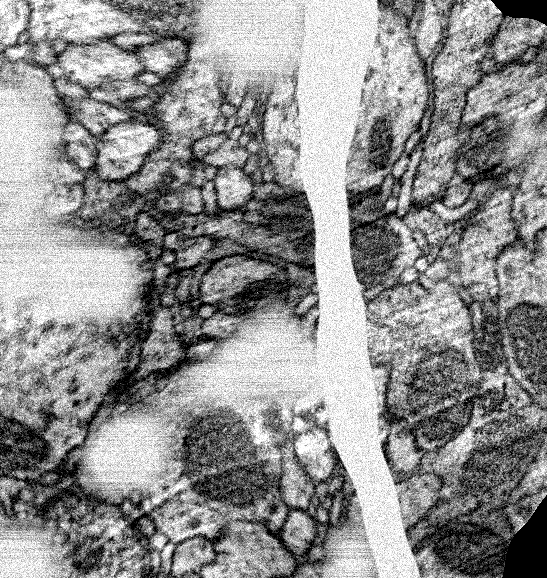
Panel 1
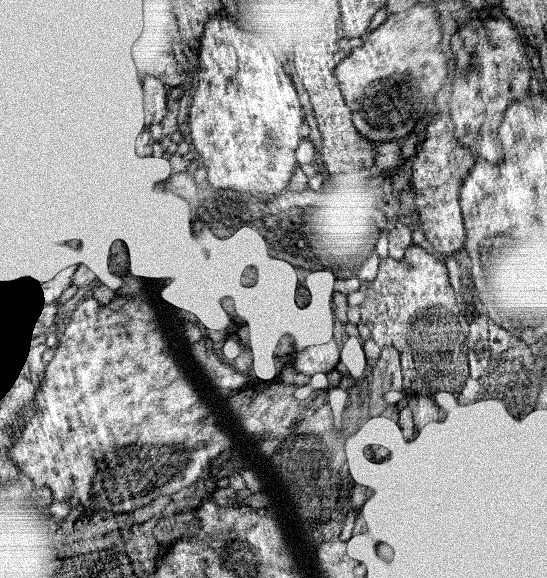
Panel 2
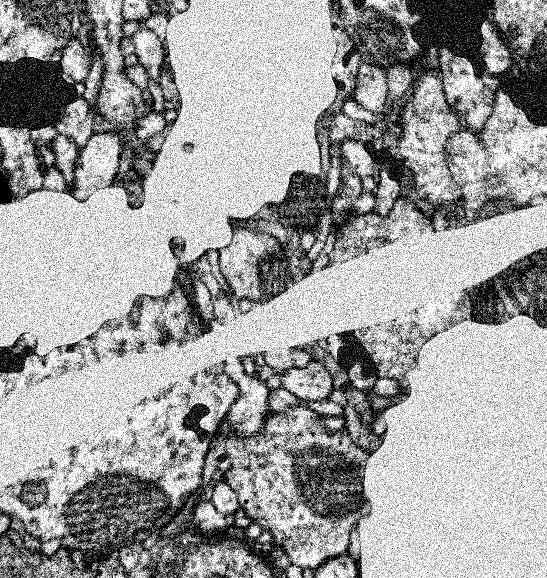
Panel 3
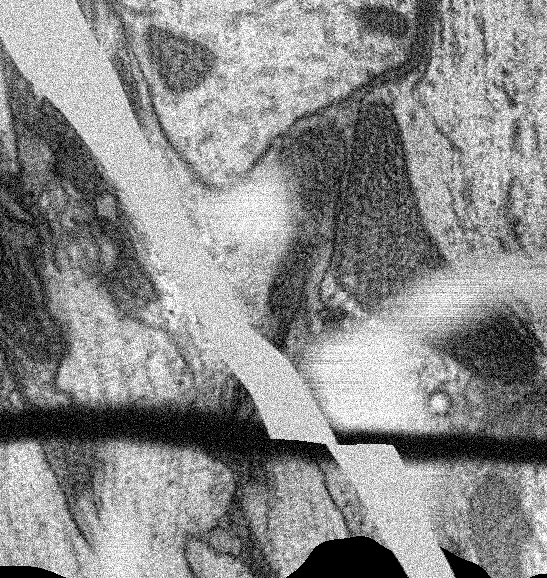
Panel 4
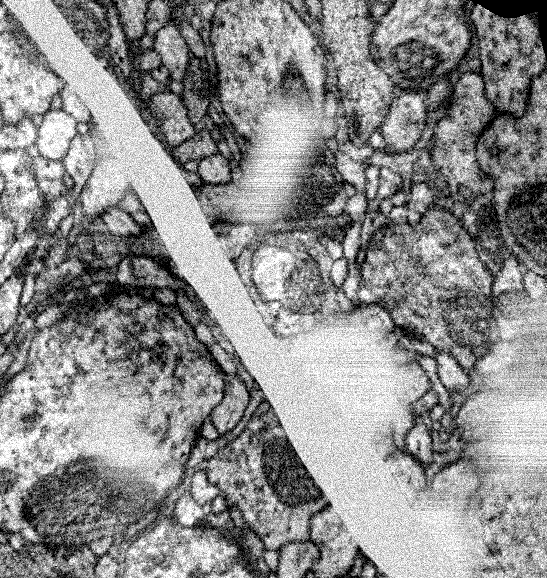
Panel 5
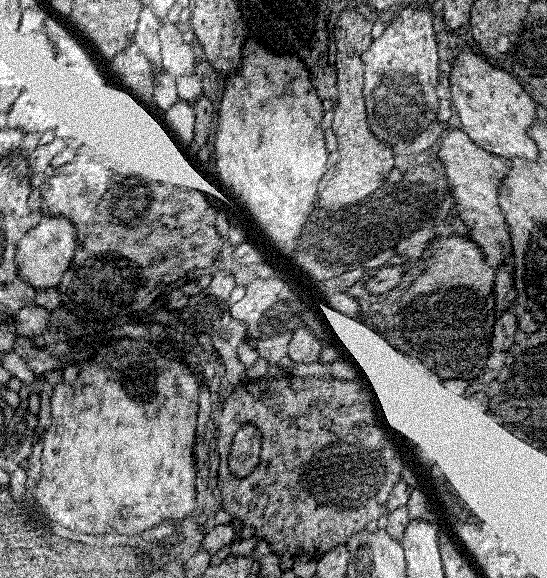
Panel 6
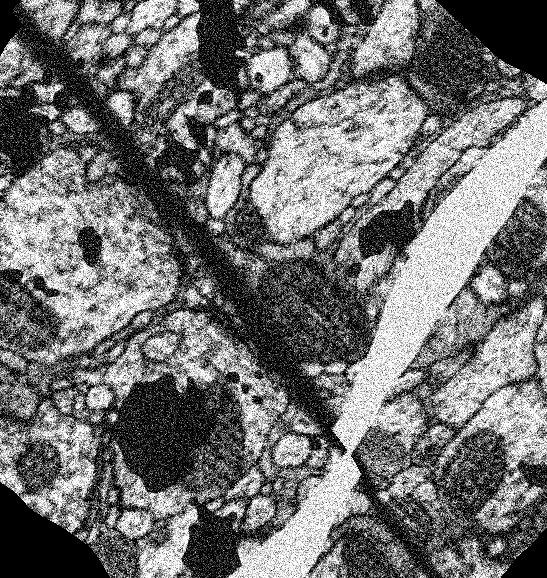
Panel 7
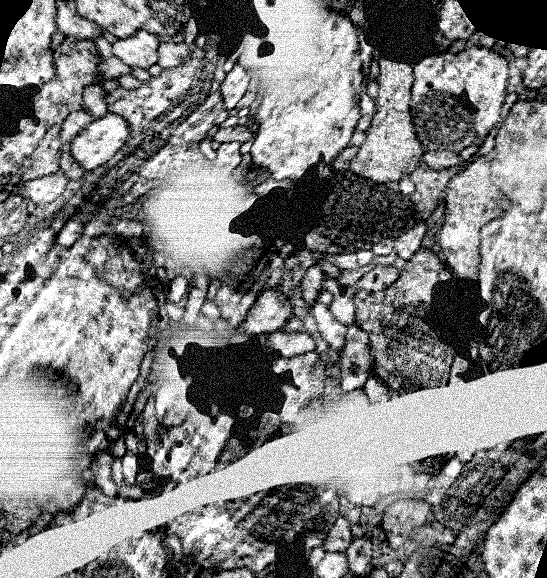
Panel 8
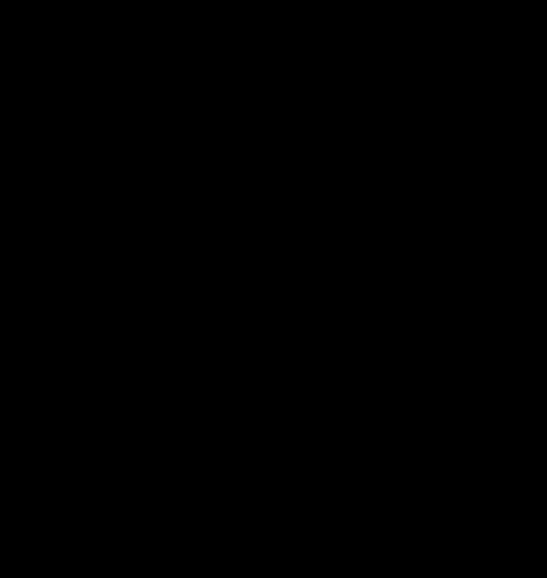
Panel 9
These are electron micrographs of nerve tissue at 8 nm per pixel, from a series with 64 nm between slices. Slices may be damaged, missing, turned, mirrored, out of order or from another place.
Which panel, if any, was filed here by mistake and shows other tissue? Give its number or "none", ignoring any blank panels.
4

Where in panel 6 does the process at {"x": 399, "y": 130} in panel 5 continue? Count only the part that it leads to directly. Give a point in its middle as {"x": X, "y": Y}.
{"x": 425, "y": 140}

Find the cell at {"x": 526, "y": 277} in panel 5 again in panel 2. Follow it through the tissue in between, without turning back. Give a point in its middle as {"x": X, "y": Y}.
{"x": 500, "y": 340}

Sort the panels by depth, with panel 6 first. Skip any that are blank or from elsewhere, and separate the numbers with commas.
6, 8, 7, 2, 1, 3, 5

